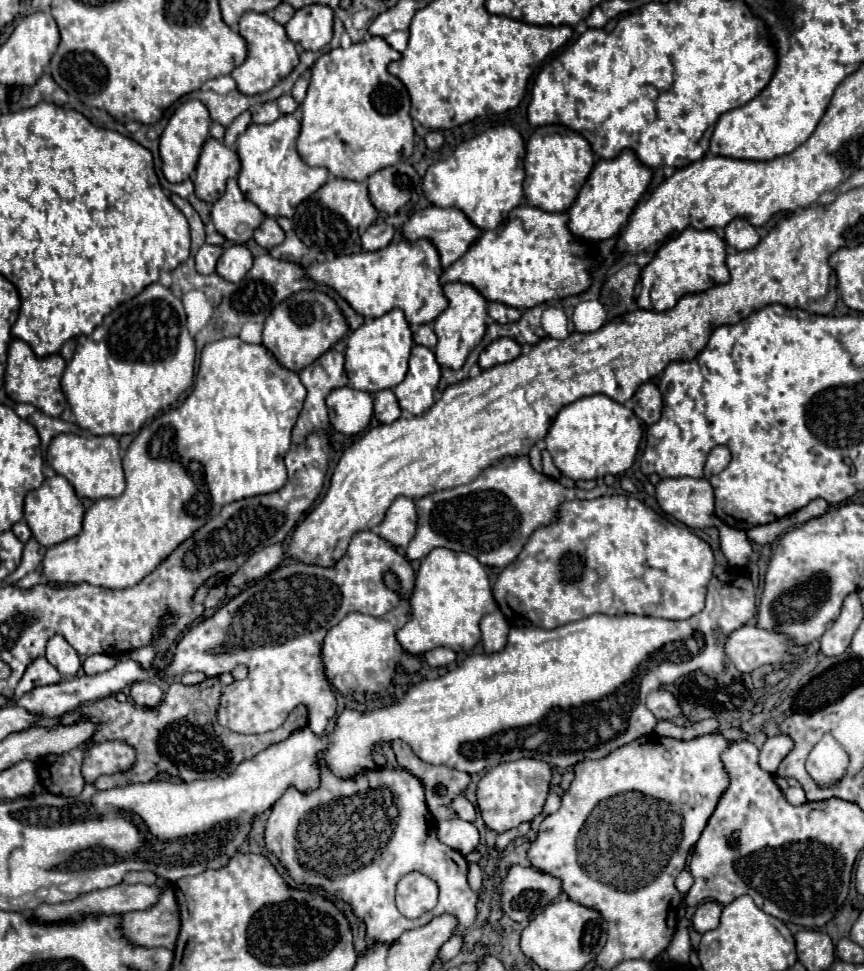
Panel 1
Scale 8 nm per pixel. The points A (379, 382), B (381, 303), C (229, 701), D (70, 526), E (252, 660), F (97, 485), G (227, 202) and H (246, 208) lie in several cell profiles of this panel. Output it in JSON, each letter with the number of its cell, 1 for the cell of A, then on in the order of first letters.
{"A":1,"B":2,"C":3,"D":4,"E":3,"F":5,"G":6,"H":6}

